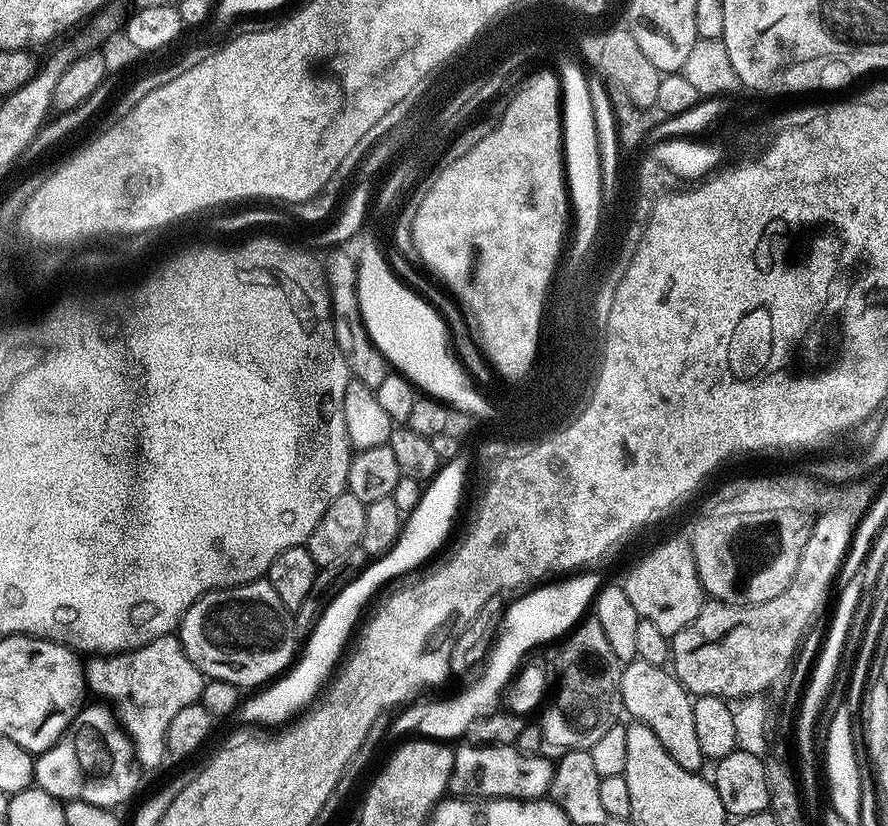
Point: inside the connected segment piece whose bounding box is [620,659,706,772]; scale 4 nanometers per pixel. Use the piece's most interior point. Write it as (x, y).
(653, 696)

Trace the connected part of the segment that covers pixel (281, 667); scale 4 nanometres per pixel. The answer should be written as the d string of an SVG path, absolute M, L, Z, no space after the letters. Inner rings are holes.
M267 578L201 596L180 619L178 635L190 662L208 680L237 684L241 690L275 681L298 656L293 613L282 606Z

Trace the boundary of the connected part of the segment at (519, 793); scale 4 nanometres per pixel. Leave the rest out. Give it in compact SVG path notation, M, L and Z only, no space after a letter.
M516 747L510 752L464 752L464 764L452 761L452 776L448 792L456 798L487 798L490 800L542 800L552 787L553 761L543 760L543 755L524 757Z

